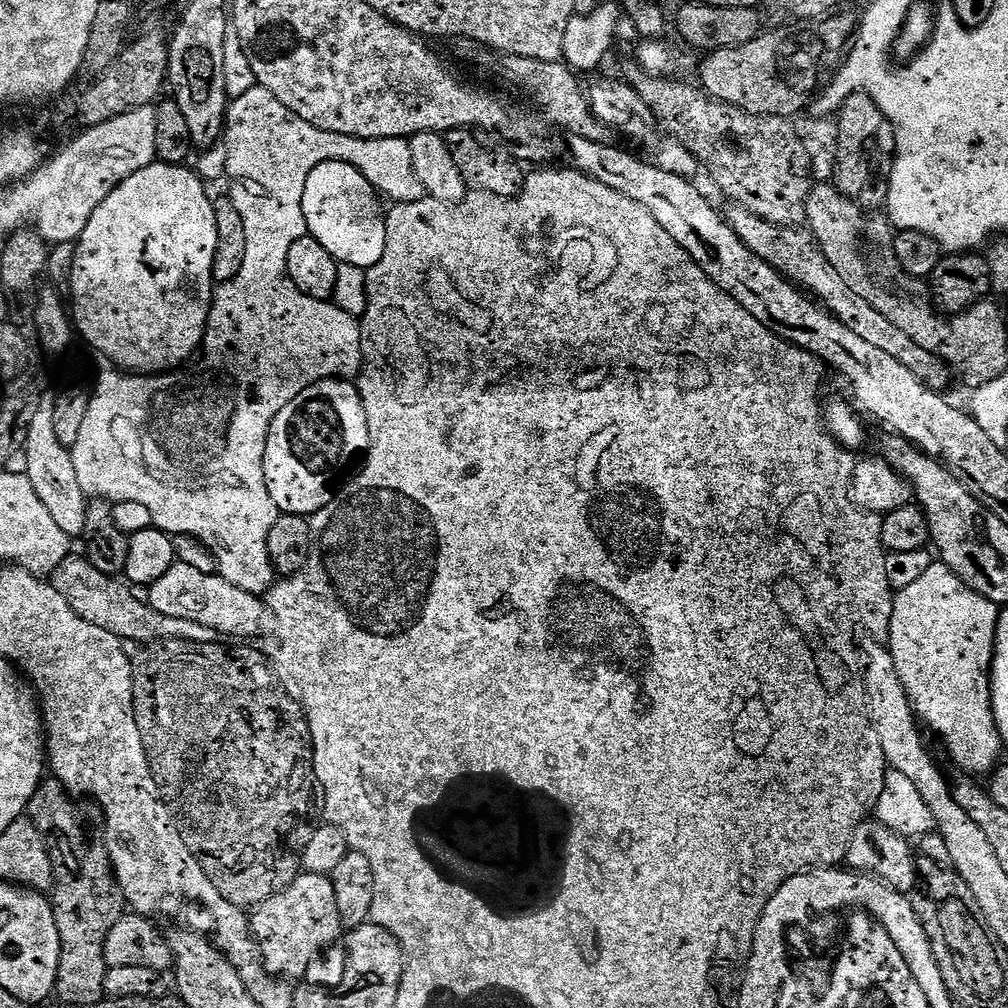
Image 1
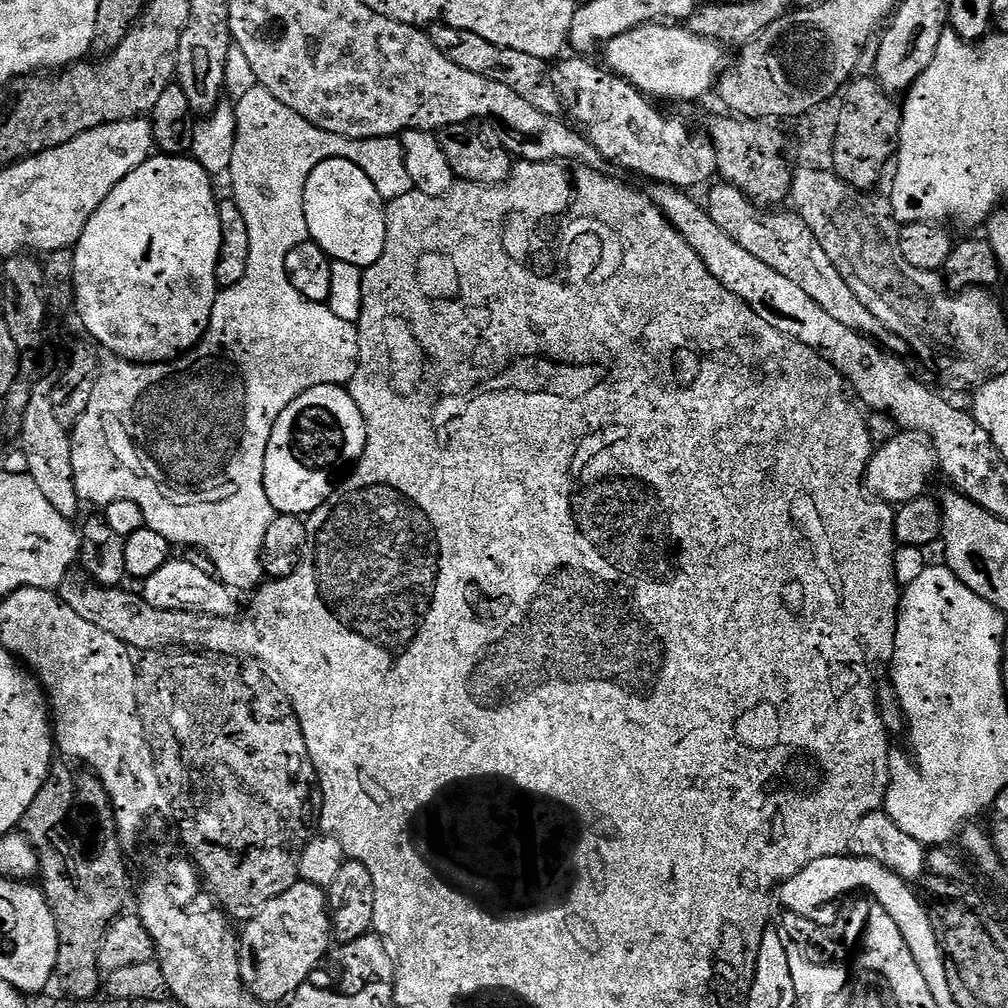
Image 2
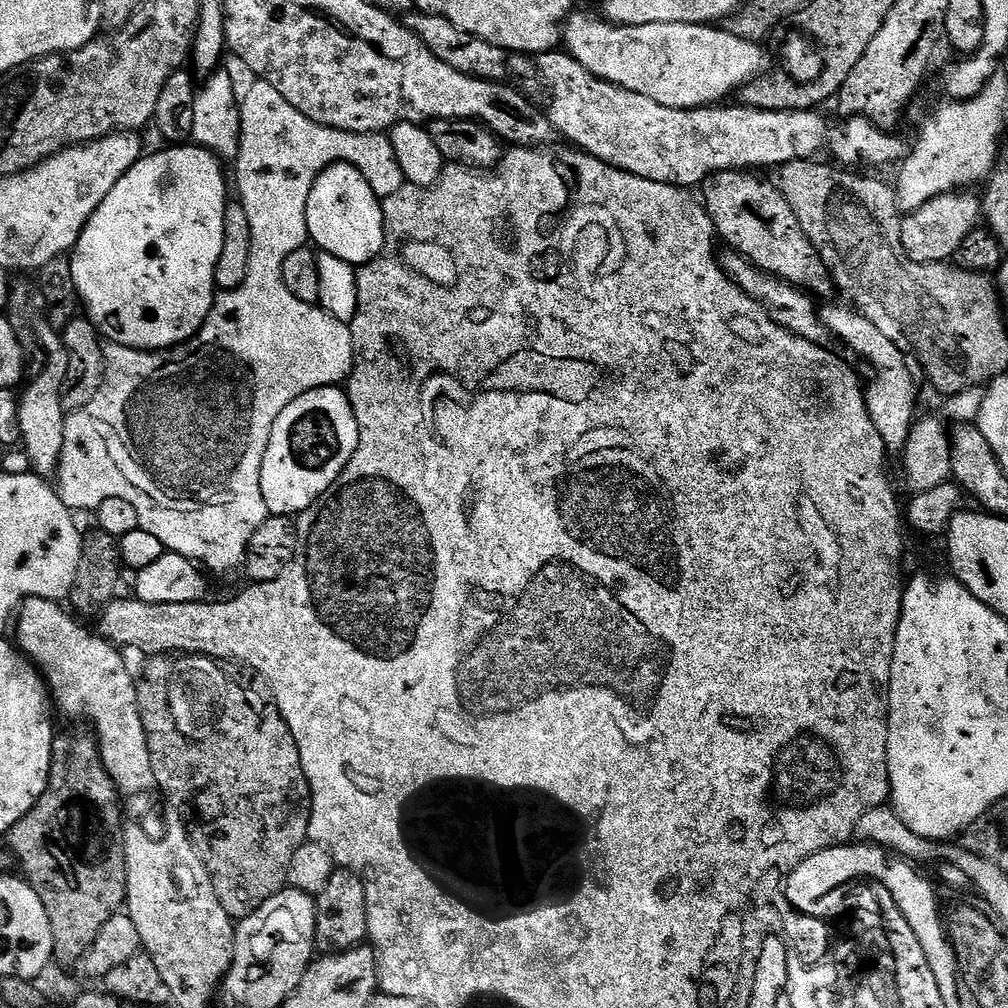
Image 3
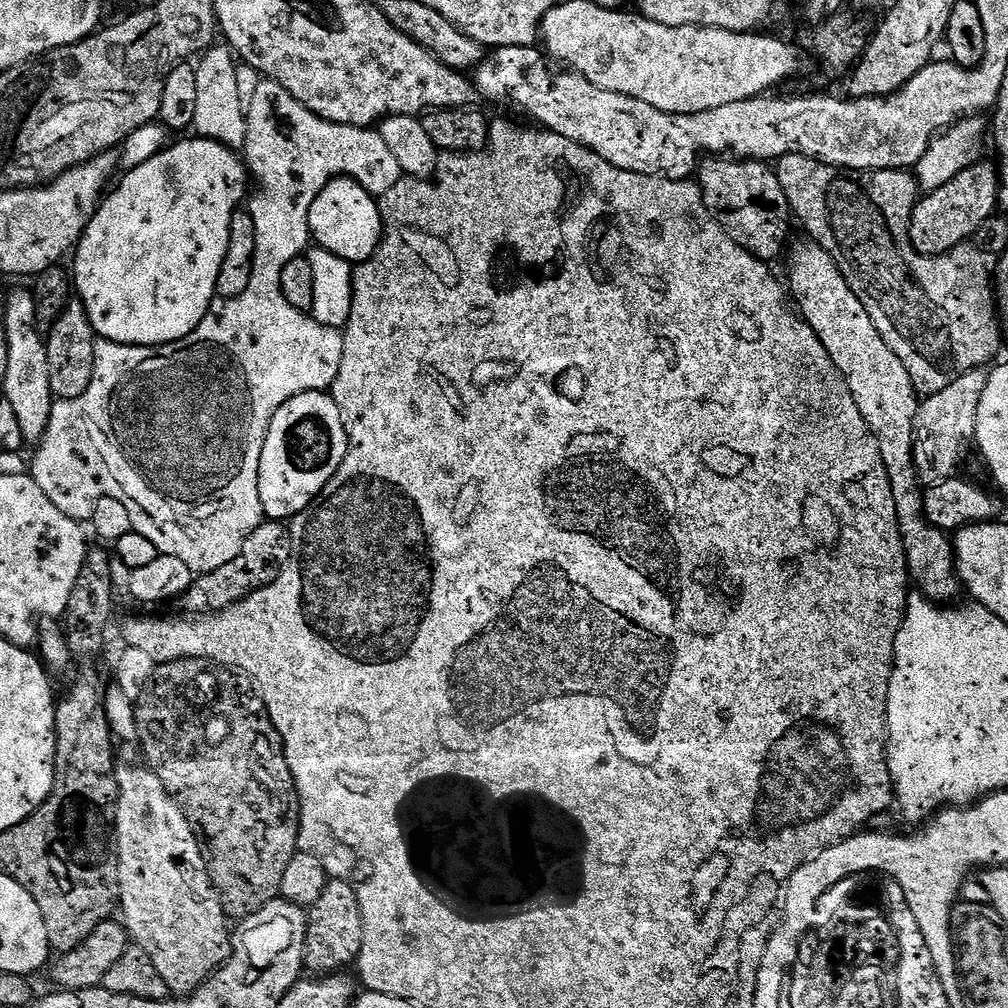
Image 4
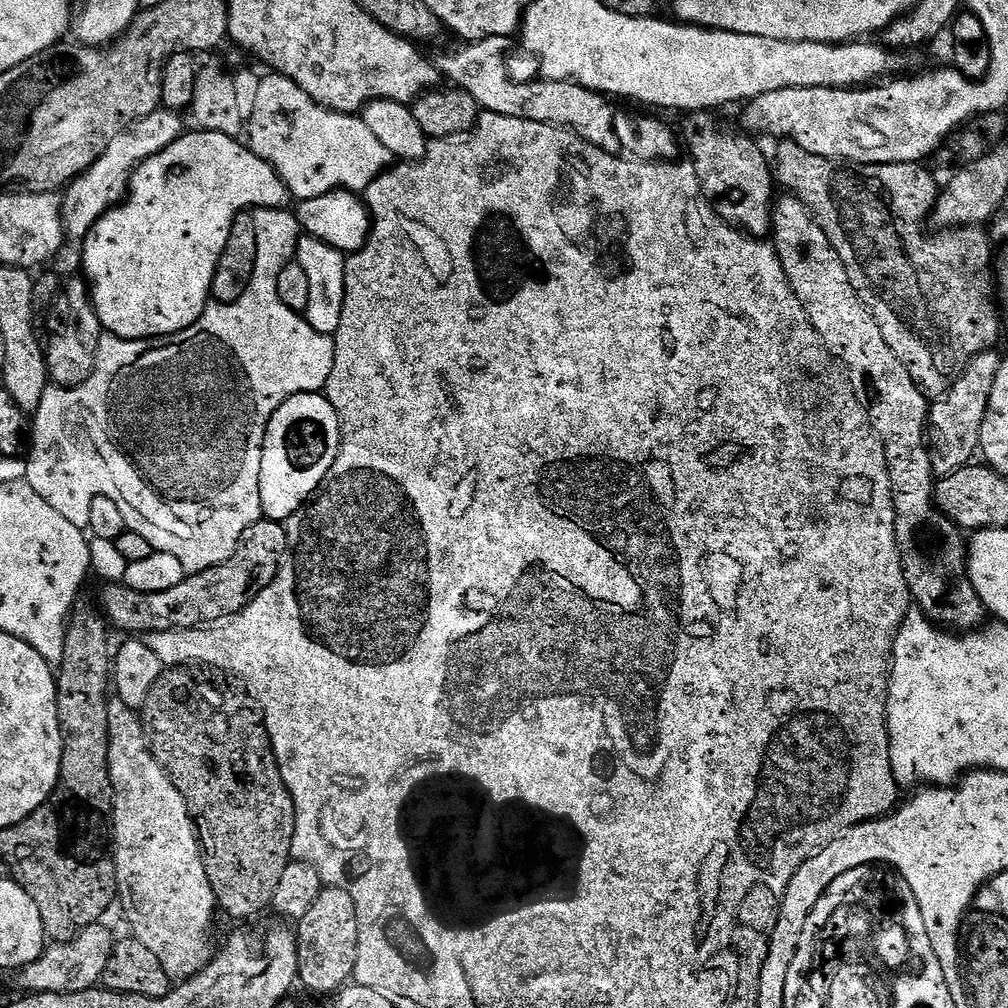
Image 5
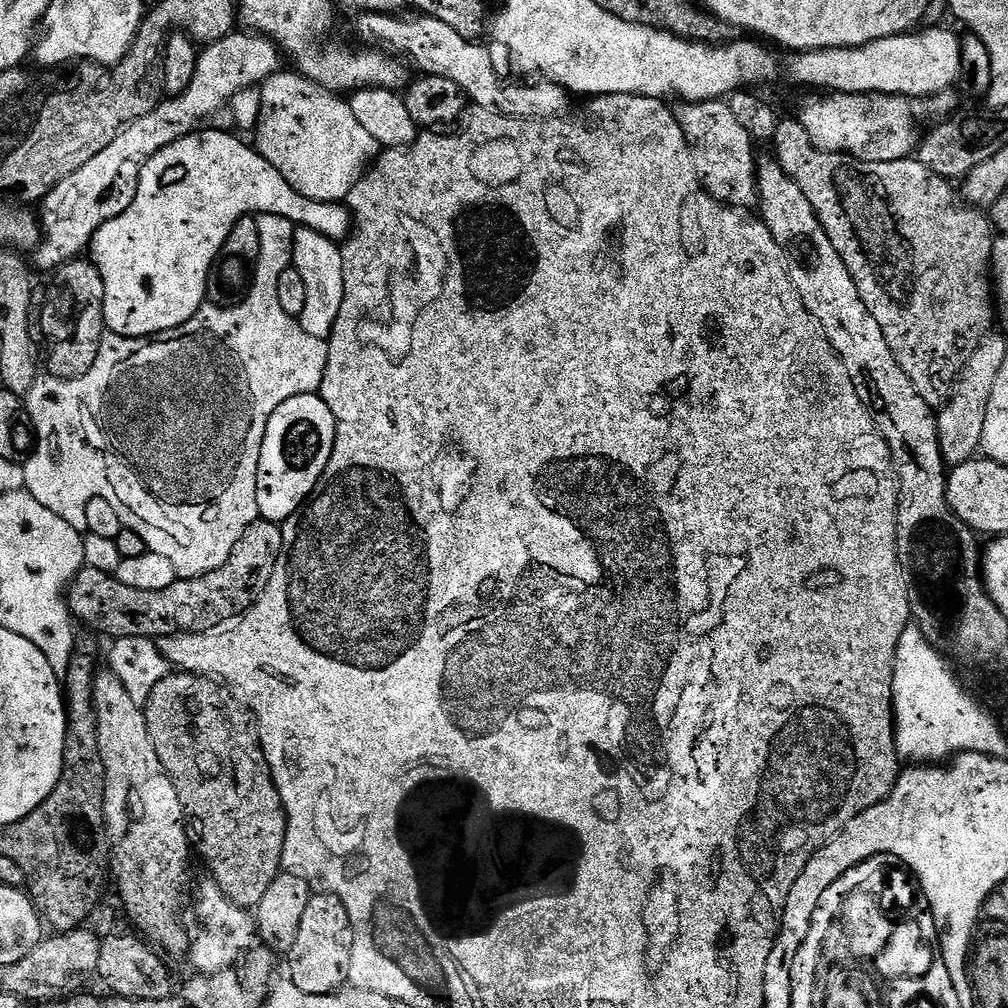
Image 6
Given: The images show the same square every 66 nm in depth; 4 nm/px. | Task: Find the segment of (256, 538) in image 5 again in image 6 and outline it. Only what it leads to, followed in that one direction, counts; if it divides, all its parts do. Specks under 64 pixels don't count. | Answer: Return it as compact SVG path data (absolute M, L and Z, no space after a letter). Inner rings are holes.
M259 519L248 527L242 538L238 538L238 546L234 546L230 558L221 568L193 580L178 578L173 584L166 586L166 590L134 590L134 586L122 586L115 574L85 566L68 585L68 608L79 623L81 620L86 627L116 640L159 641L162 636L179 636L182 632L210 632L235 621L254 607L266 590L283 552L283 527L279 523Z

